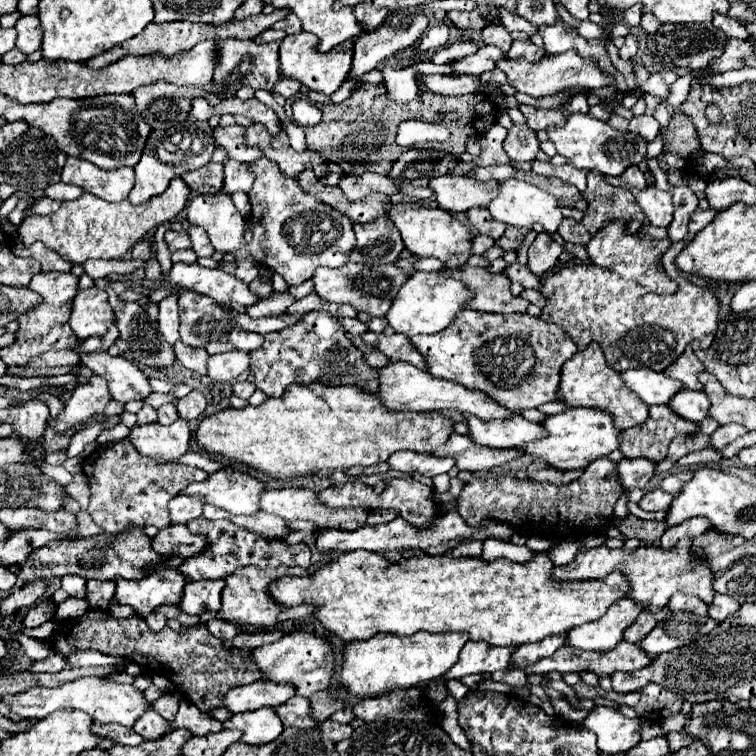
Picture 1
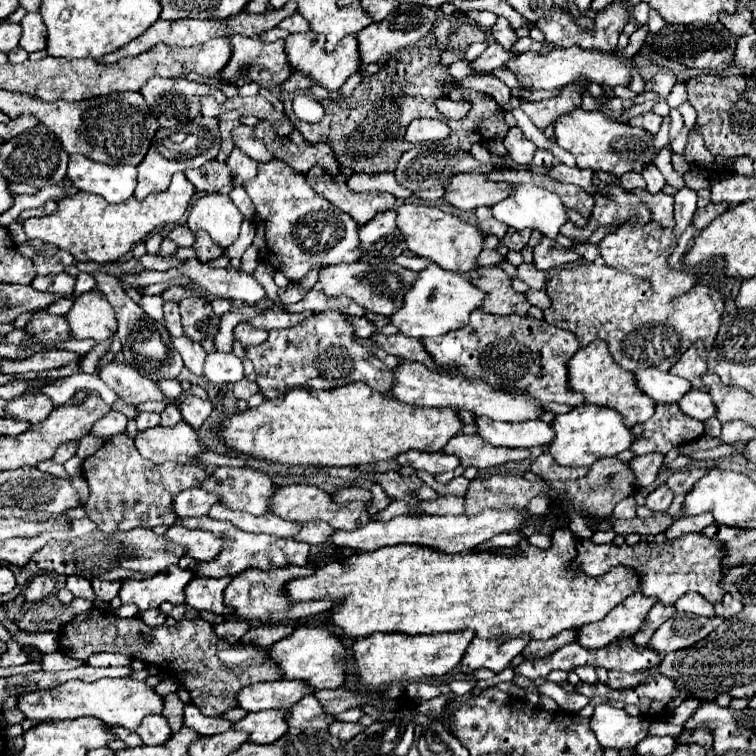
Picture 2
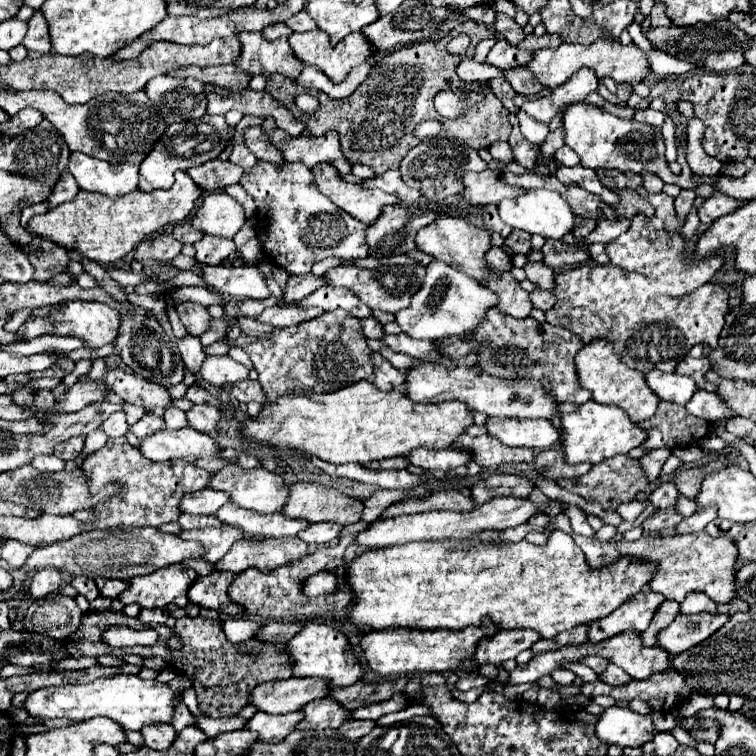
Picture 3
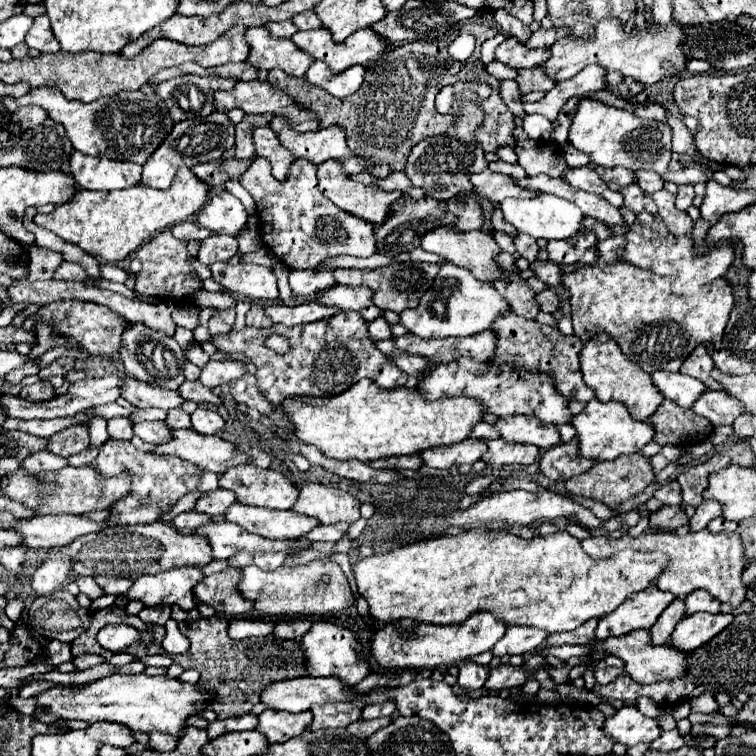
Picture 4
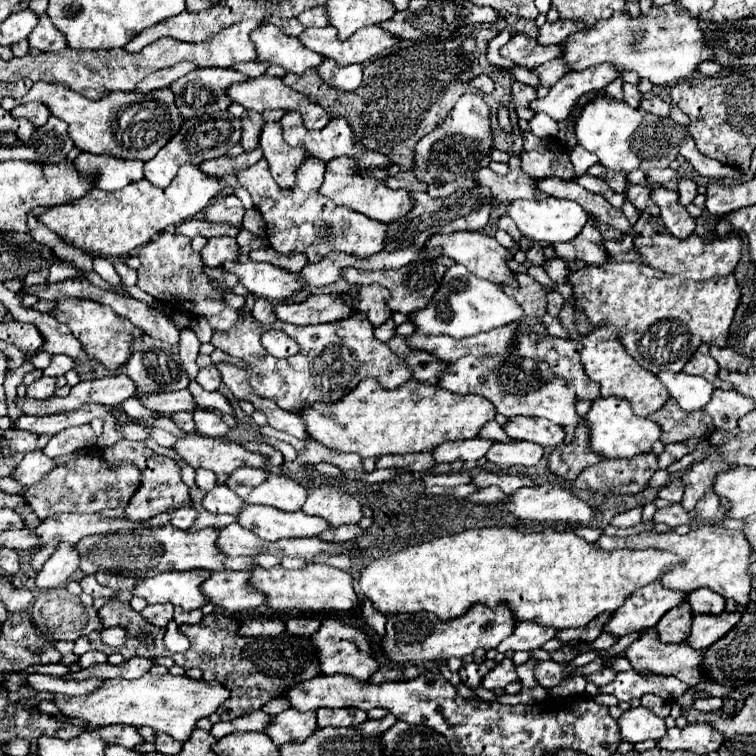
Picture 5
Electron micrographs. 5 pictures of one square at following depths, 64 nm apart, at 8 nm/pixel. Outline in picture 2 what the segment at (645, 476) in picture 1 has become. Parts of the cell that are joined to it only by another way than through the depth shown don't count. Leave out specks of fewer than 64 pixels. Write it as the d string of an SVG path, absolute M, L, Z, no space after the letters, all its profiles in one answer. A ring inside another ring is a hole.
M652 452L652 454L644 454L644 456L636 456L634 460L628 462L630 468L634 470L638 482L642 488L650 486L656 476L658 476L658 470L662 468L664 464L664 454L662 452Z

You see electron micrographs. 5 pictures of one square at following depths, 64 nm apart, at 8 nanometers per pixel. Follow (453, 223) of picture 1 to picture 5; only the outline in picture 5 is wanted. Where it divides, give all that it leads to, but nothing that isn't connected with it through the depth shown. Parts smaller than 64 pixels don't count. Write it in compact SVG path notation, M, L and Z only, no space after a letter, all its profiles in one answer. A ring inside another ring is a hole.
M454 232L454 234L432 236L426 246L428 246L428 250L442 248L444 256L456 260L458 264L464 264L478 278L486 278L496 284L512 284L514 282L514 272L508 268L508 260L514 258L514 252L510 248L500 246L496 242L496 238L492 238L492 236L486 236L482 232Z

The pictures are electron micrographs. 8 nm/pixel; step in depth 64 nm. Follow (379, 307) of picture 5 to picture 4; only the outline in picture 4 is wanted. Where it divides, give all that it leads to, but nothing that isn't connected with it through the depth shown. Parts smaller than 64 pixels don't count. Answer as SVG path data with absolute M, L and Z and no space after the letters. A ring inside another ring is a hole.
M334 286L318 296L322 304L338 306L340 310L368 310L374 306L374 292L366 286Z

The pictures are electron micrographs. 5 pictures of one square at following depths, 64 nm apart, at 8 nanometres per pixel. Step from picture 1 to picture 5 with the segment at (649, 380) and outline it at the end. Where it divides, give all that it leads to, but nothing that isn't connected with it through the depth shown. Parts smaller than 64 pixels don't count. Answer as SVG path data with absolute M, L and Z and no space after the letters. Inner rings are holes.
M666 370L666 372L660 372L658 378L670 390L670 396L686 412L702 410L710 402L712 392L716 390L714 384L710 384L702 376L692 376L692 374L686 374L686 372L670 372L670 370Z

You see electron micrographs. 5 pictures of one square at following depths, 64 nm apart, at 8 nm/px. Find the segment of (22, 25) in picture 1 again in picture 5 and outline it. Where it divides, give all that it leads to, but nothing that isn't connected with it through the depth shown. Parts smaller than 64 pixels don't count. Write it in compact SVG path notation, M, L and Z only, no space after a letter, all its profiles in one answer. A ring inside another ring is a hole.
M46 14L40 16L38 26L28 36L28 42L30 42L32 48L36 48L40 52L58 52L58 50L66 48L64 34L58 28L54 28L52 20Z

